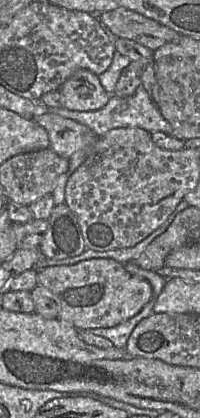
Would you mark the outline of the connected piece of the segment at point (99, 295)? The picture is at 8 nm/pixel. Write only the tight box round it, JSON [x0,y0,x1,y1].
[37,258,153,329]

